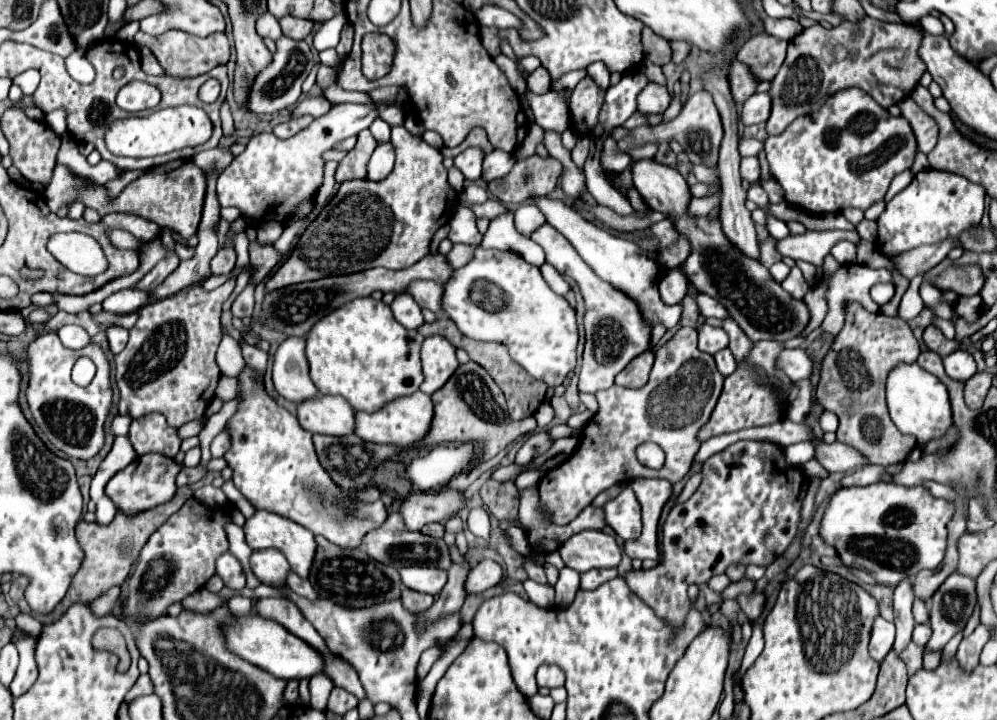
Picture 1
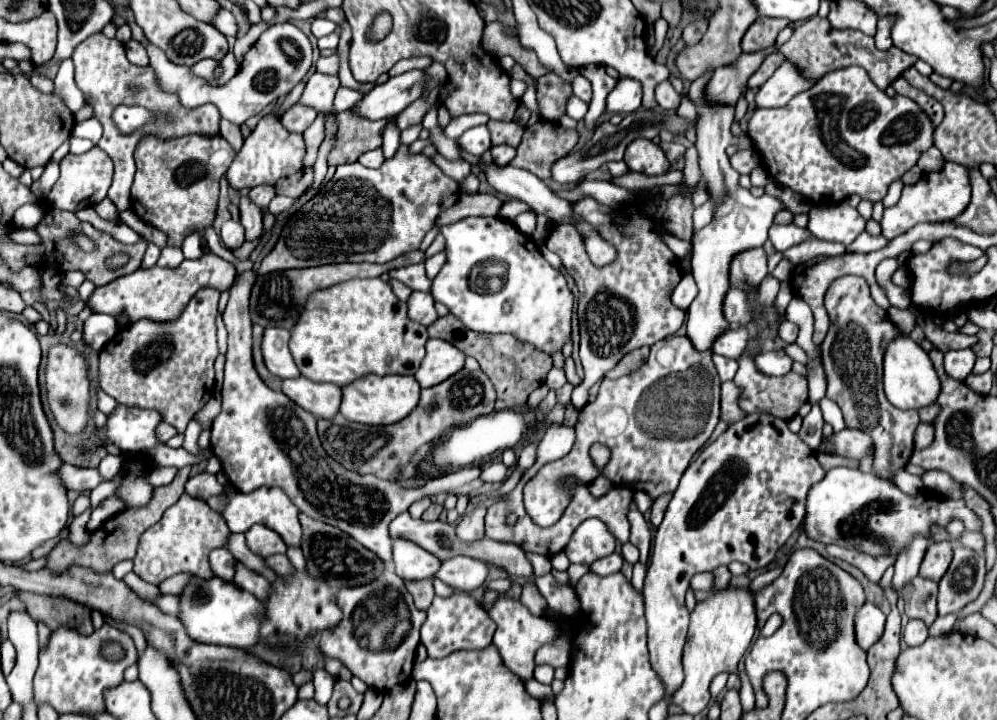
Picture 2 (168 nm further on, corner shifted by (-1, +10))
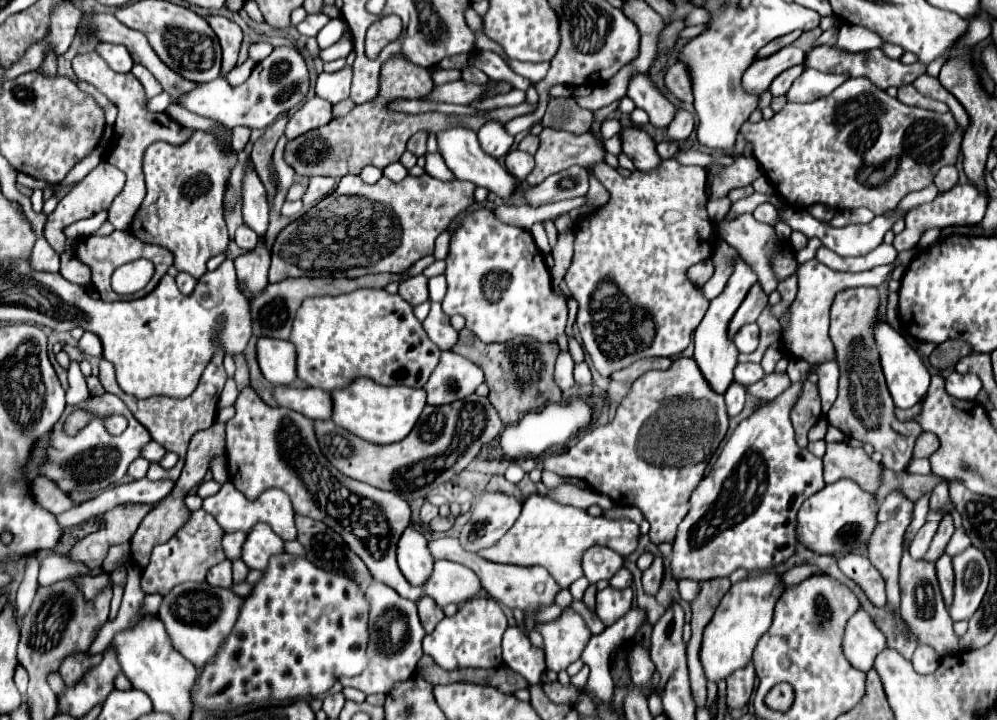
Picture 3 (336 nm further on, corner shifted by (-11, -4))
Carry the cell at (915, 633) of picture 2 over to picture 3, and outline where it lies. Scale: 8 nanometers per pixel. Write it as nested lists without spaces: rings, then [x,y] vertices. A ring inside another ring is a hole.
[[[917,644],[911,662],[919,674],[931,674],[939,666],[939,656],[929,644]]]

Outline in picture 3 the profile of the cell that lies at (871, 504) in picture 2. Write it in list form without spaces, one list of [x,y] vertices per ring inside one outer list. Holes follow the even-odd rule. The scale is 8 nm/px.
[[[837,480],[833,484],[827,484],[825,490],[813,494],[813,498],[803,502],[797,518],[797,538],[803,546],[817,554],[837,556],[865,552],[877,526],[877,512],[879,502],[873,494],[865,492],[853,480]]]

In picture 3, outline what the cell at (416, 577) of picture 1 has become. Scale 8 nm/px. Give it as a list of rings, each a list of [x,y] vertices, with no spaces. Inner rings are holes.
[[[413,526],[405,530],[397,544],[397,562],[403,576],[413,586],[423,586],[433,574],[433,556],[427,548],[427,540]]]

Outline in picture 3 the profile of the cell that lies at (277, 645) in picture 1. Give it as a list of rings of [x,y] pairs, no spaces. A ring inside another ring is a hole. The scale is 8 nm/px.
[[[185,582],[175,586],[165,598],[163,604],[159,608],[159,620],[165,622],[167,634],[173,642],[173,648],[183,654],[189,662],[193,662],[197,666],[197,670],[201,670],[205,666],[205,662],[209,662],[213,656],[217,656],[221,644],[227,640],[227,636],[231,634],[239,612],[243,608],[245,598],[235,594],[233,590],[227,588],[215,588],[209,586],[207,582]]]

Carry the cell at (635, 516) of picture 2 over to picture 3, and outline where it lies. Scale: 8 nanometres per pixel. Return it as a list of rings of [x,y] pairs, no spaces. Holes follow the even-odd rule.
[[[655,556],[653,564],[643,572],[643,588],[645,588],[645,592],[655,596],[655,592],[659,590],[661,578],[663,578],[663,558]]]

